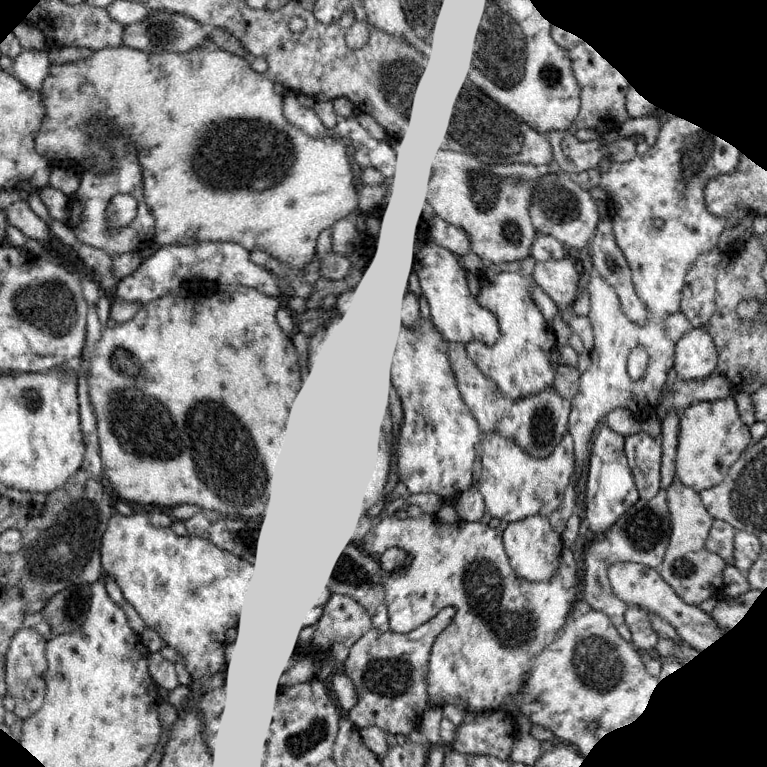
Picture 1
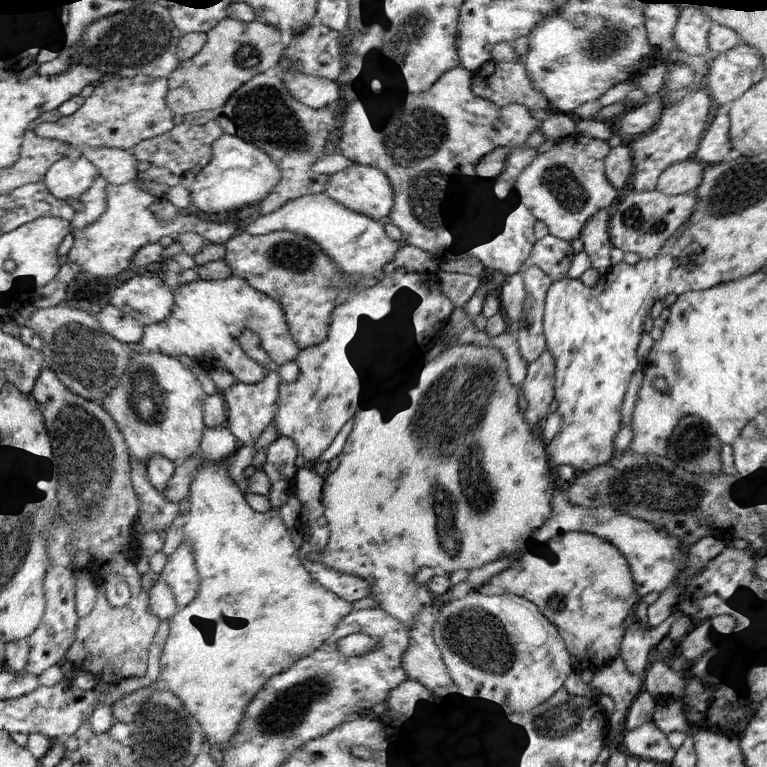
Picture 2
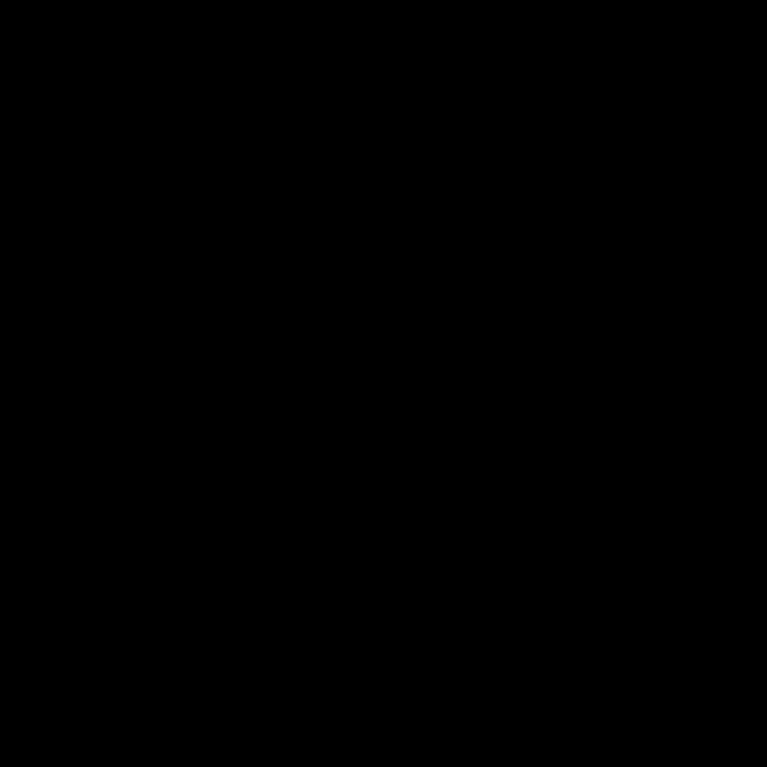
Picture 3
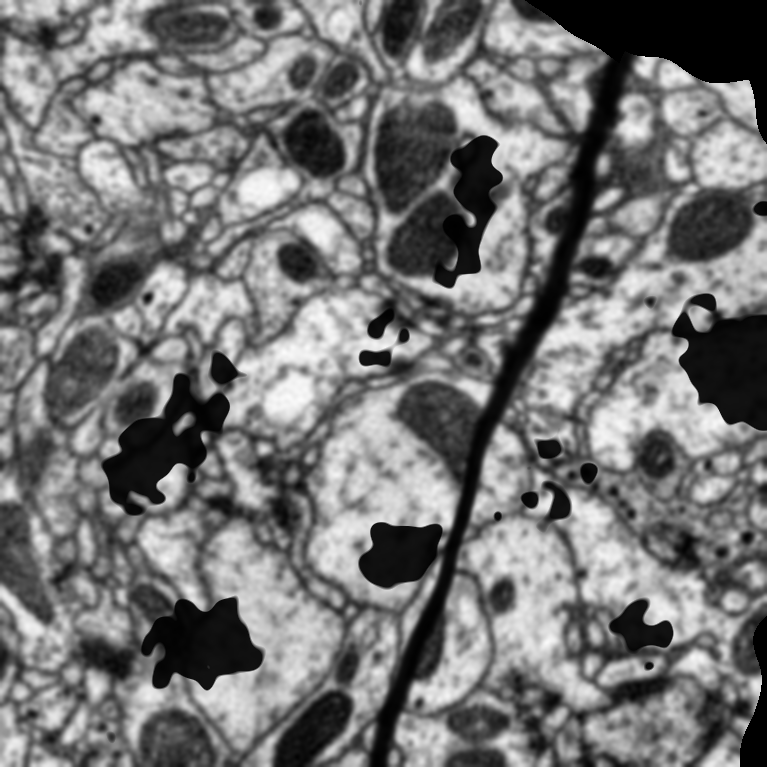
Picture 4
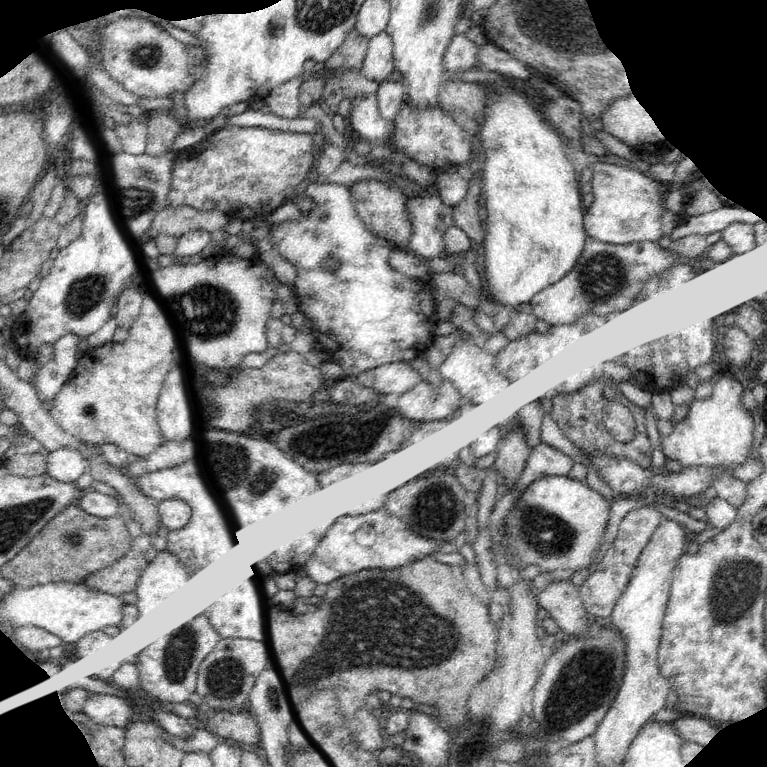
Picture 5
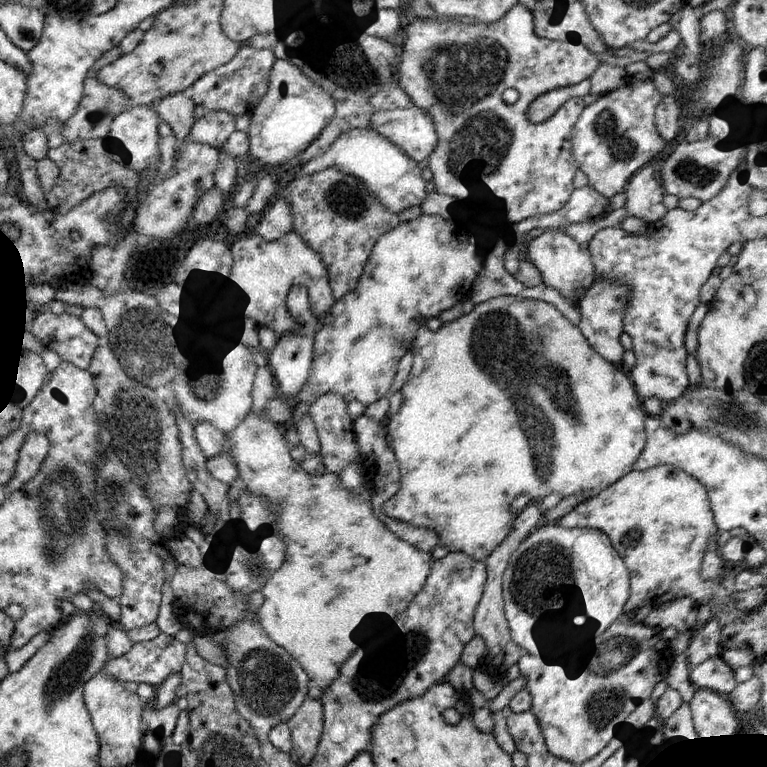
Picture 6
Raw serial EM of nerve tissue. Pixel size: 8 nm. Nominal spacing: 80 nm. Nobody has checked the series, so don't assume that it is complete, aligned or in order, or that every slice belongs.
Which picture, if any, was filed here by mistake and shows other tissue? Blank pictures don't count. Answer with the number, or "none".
5

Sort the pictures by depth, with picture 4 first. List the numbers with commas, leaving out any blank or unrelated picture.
4, 6, 2, 1

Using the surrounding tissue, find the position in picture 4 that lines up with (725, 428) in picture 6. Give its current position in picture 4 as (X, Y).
(602, 496)

